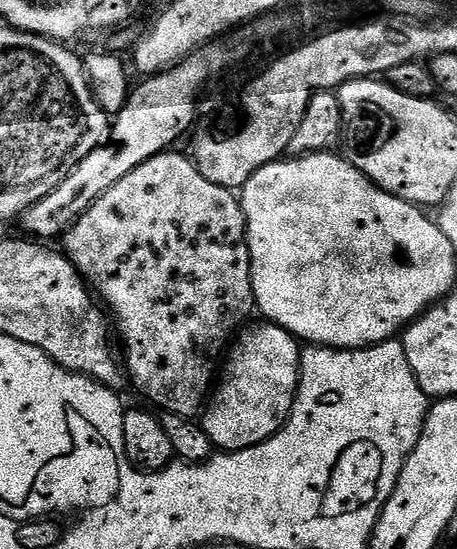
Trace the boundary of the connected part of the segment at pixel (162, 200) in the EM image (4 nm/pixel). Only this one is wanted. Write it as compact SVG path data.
M173 153L156 154L151 160L141 164L135 172L125 176L117 186L110 188L87 212L81 214L76 222L64 231L63 253L65 257L72 260L74 268L92 287L96 297L111 311L112 317L115 319L116 333L118 330L122 340L125 341L123 362L127 370L127 365L129 365L128 373L131 375L131 382L134 382L157 405L157 408L184 418L193 418L202 413L203 407L210 397L211 387L214 385L215 375L218 373L219 363L223 358L223 351L234 341L238 331L250 321L248 318L255 314L253 265L249 255L249 240L245 233L245 213L241 207L240 197L234 191L211 184L211 180L207 180L207 176L199 173L197 163L193 161L192 157L185 155L184 158L181 154Z

